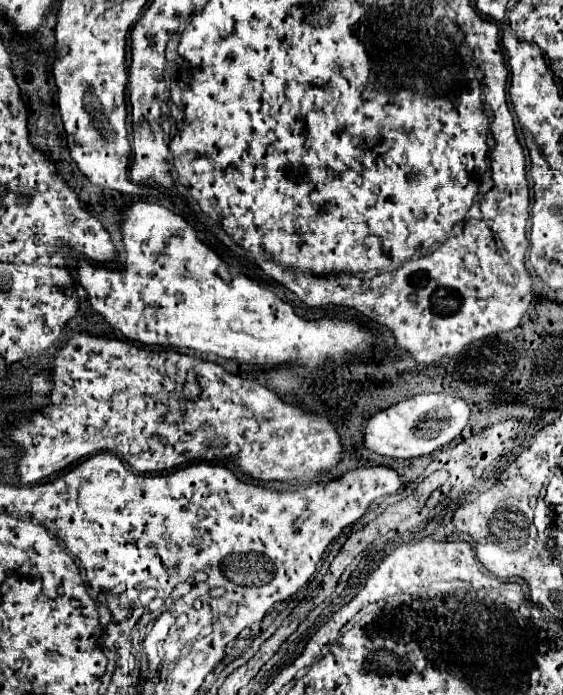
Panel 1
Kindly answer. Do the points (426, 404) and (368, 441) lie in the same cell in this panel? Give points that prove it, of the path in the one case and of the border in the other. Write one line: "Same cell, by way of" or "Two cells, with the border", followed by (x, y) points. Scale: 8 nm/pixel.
Same cell, by way of (400, 429)

